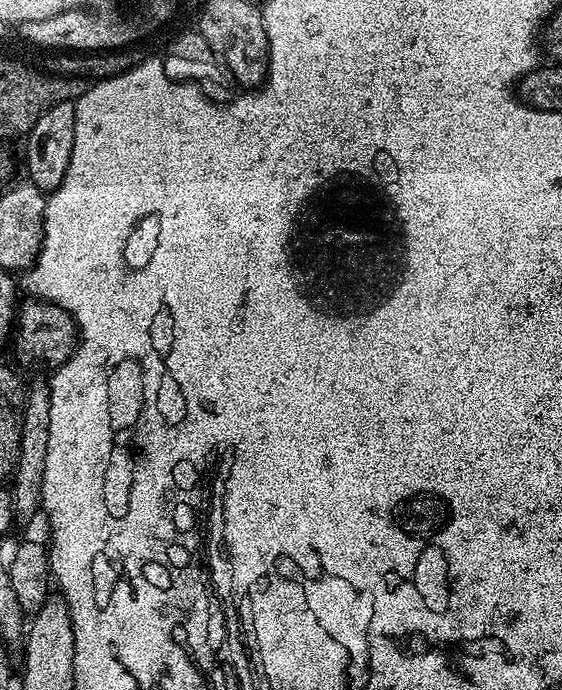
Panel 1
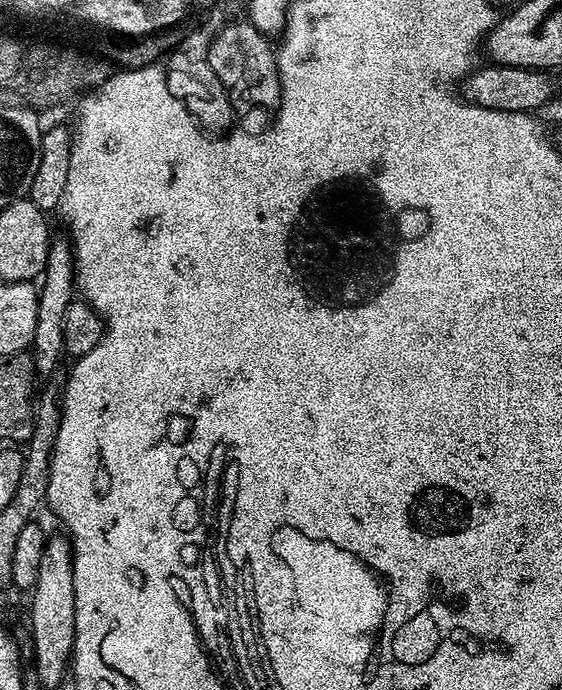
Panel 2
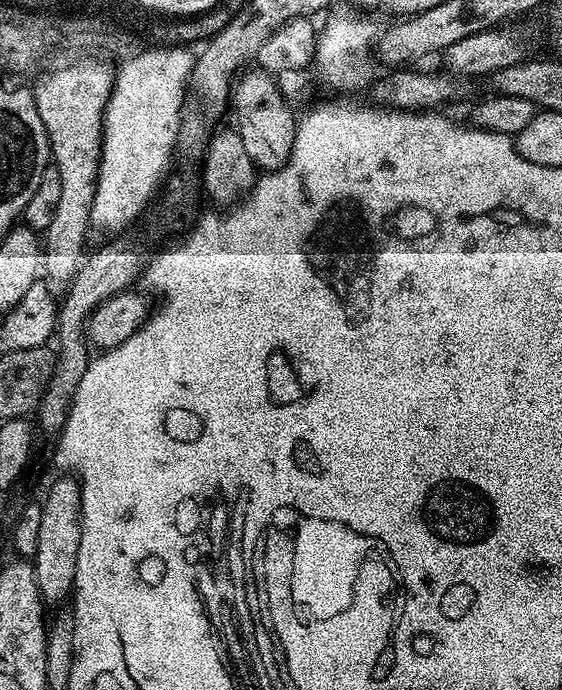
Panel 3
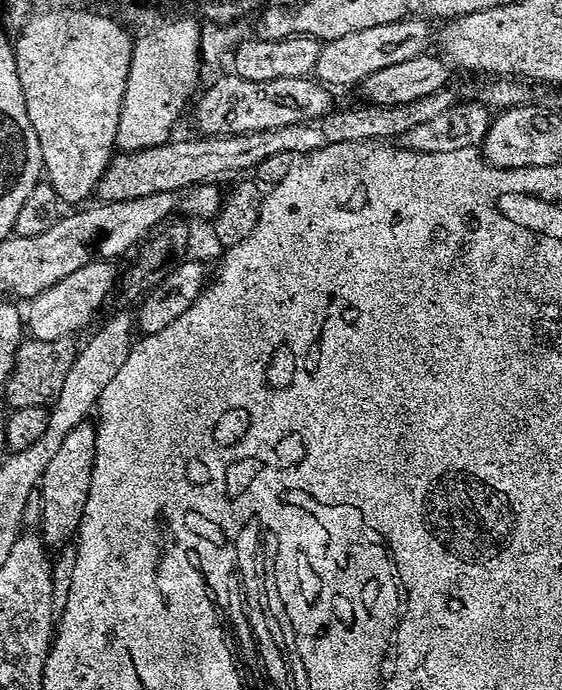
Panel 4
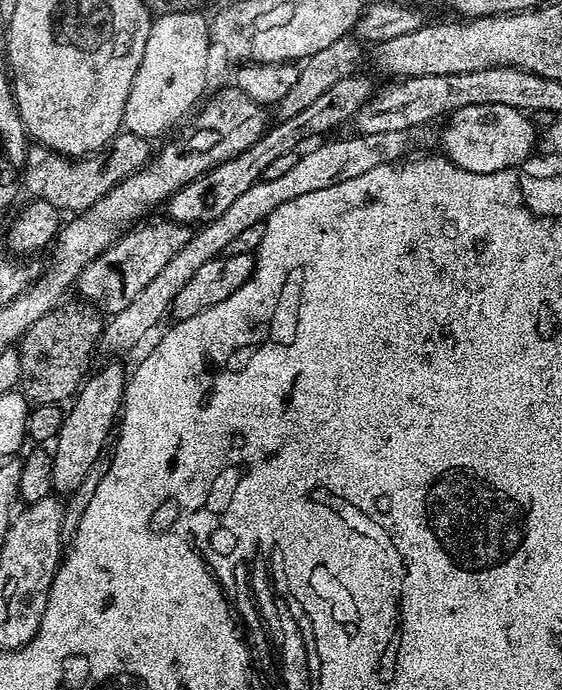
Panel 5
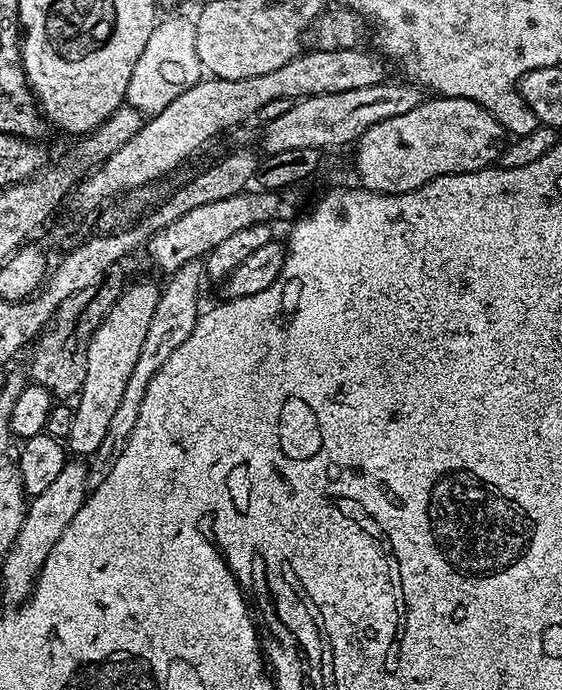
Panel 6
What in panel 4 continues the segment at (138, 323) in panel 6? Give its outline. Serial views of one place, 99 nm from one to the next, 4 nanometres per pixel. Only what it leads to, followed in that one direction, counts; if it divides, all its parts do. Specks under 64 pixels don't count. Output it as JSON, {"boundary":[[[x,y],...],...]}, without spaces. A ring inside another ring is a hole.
{"boundary":[[[85,422],[74,426],[66,434],[62,446],[58,446],[54,458],[40,476],[38,490],[42,494],[42,518],[38,525],[39,535],[49,549],[59,549],[79,533],[82,514],[86,510],[86,498],[90,494],[92,467],[96,457],[96,426]]]}

